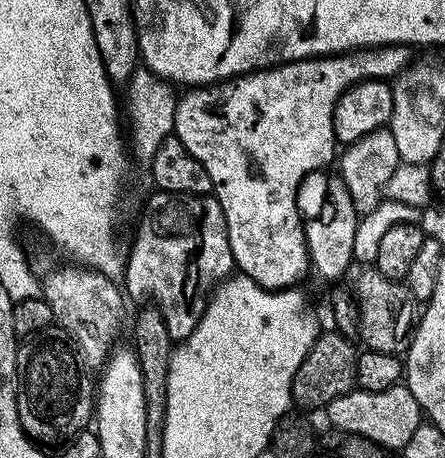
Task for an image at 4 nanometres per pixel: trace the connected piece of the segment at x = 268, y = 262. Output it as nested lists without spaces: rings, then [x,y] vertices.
[[[389,45],[387,47],[362,47],[359,51],[345,51],[342,55],[324,55],[320,59],[296,59],[293,63],[282,63],[278,67],[267,67],[264,71],[254,71],[250,75],[237,75],[235,79],[215,84],[211,87],[193,87],[185,90],[179,96],[174,113],[173,132],[186,145],[190,157],[197,159],[202,169],[212,182],[211,194],[222,205],[222,213],[228,226],[228,240],[232,250],[232,262],[238,268],[239,274],[248,275],[257,285],[267,291],[283,291],[285,288],[295,288],[304,274],[309,274],[308,247],[304,244],[304,223],[296,212],[296,194],[300,191],[300,182],[307,175],[320,171],[328,162],[335,160],[338,155],[338,144],[334,133],[334,111],[342,93],[362,81],[382,79],[392,81],[409,66],[409,48],[404,45]]]

